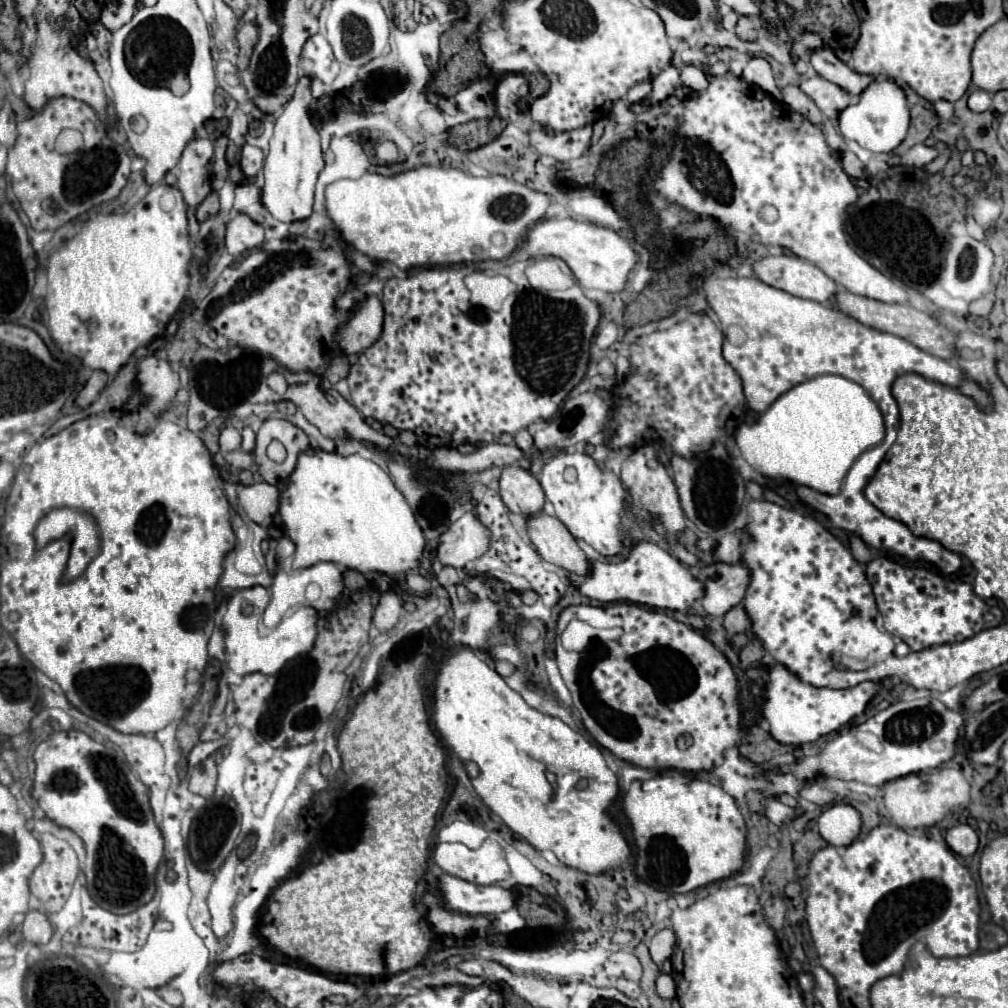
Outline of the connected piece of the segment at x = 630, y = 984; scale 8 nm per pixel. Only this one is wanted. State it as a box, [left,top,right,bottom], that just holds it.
[616,979,640,999]

